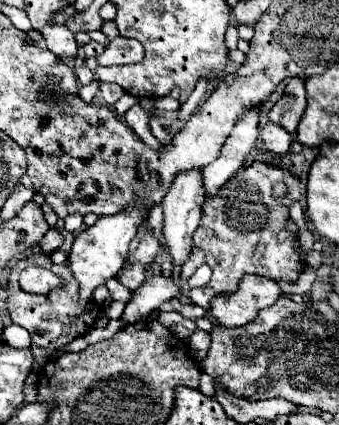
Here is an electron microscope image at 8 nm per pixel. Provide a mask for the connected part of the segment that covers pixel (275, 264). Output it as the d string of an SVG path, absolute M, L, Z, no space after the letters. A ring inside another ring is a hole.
M254 162L236 172L214 198L204 202L202 220L192 240L192 254L188 262L182 264L180 278L188 280L202 264L212 268L212 278L206 288L192 288L188 298L198 306L208 308L216 294L234 292L244 274L260 274L272 280L296 280L304 268L294 252L292 240L284 238L282 230L288 218L288 204L298 200L298 196L298 180L288 170ZM278 182L288 186L288 196L276 198L272 194L274 184Z

